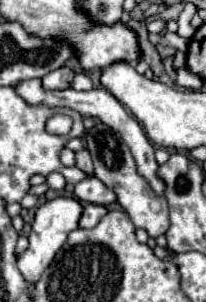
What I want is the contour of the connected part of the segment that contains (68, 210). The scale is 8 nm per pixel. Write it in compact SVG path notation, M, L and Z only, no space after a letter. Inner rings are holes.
M57 196L53 200L43 202L37 212L35 212L35 220L31 224L31 234L29 234L29 248L17 258L19 270L23 272L23 276L29 282L37 282L37 278L43 274L43 270L51 264L51 260L55 258L55 254L61 250L61 246L67 242L69 232L79 228L79 220L83 214L83 204L73 198L73 196Z

